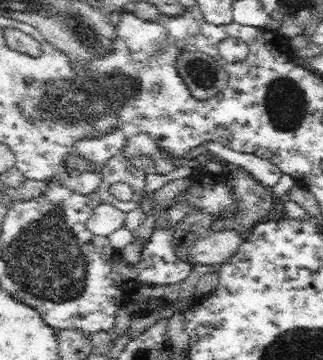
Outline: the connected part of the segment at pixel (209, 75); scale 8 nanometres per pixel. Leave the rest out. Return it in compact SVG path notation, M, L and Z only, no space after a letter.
M181 49L175 64L177 74L197 99L217 95L229 85L229 71L205 52Z

